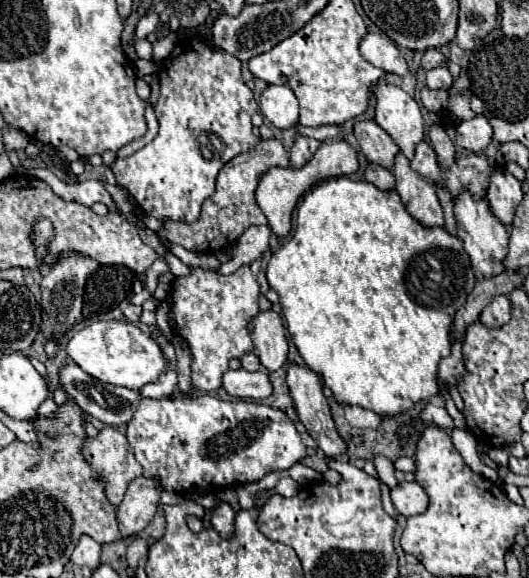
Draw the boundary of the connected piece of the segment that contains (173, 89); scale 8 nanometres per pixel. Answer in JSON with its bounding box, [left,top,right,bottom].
[112,39,262,223]

